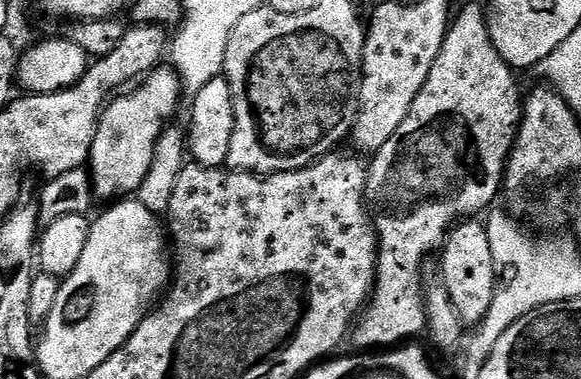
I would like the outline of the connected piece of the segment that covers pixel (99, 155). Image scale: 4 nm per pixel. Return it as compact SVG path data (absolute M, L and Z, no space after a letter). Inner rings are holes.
M162 64L140 79L139 84L128 92L118 93L102 109L87 163L93 192L98 199L121 200L138 193L155 158L156 142L170 125L169 117L176 112L181 94L183 87L180 74L172 65Z

